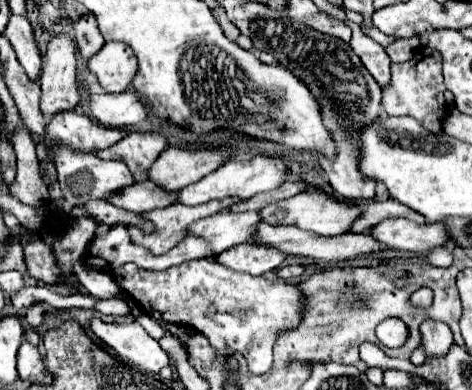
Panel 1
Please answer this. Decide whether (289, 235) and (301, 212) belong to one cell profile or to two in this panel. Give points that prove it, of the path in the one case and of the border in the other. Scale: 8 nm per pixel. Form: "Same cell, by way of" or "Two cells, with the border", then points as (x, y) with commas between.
Two cells, with the border (261, 222), (274, 226), (297, 226), (302, 230), (314, 232), (314, 234), (319, 234), (320, 236), (337, 236), (351, 233)

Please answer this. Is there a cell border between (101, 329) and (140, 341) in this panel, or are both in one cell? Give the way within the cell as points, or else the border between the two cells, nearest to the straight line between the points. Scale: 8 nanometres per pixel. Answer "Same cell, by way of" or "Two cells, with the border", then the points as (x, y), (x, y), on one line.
Same cell, by way of (120, 336)

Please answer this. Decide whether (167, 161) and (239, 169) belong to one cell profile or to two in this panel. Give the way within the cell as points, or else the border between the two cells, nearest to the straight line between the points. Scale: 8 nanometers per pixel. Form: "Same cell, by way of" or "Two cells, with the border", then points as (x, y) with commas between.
Two cells, with the border (176, 193), (190, 184), (195, 184), (199, 179), (207, 176), (210, 172), (214, 172), (215, 169), (218, 169), (226, 162)

